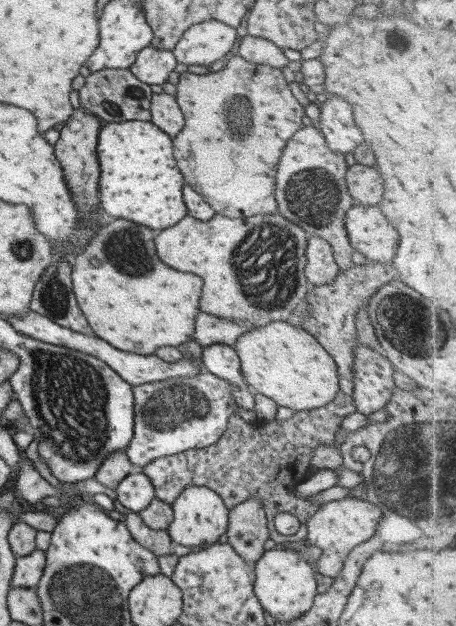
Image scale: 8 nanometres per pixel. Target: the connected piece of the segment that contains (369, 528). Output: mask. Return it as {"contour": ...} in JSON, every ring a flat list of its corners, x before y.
{"contour":[[345,497,317,505,313,515,305,519,304,540,306,544,321,549,321,554,314,561,317,574,334,579,342,568,345,556,352,548,367,541,373,535,379,519,381,519,379,508,365,500]]}

